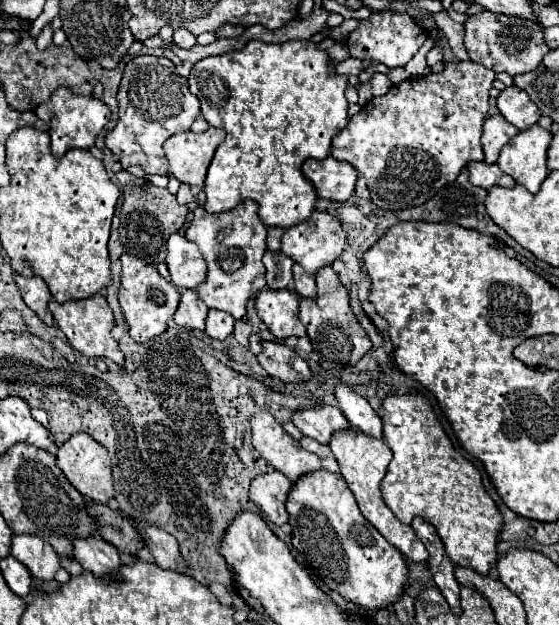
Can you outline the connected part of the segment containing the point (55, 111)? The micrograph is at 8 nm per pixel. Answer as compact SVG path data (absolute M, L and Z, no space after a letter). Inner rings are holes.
M67 87L57 89L47 103L41 103L35 109L35 113L41 121L47 121L49 125L51 151L57 159L61 159L69 149L91 149L95 145L97 135L109 125L111 119L111 111L101 99L95 99L93 95L89 97L75 95Z

